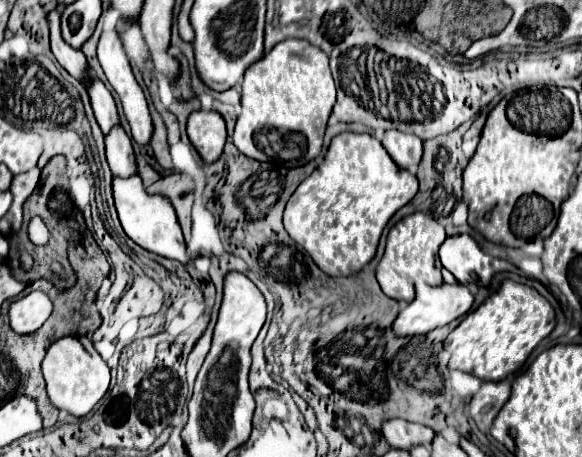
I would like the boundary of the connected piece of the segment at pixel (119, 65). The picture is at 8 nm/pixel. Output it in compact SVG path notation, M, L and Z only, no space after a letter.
M105 30L99 38L99 44L97 44L97 58L101 62L101 68L109 80L109 84L113 86L113 90L119 94L121 98L121 104L123 104L123 112L131 124L131 132L133 132L133 140L145 148L149 146L151 142L151 136L153 136L153 120L151 120L151 114L149 114L149 104L147 104L147 98L145 98L145 92L143 88L139 86L139 82L135 80L135 74L131 70L131 64L129 64L129 58L127 58L127 52L123 48L123 42L119 38L119 32L117 30Z

